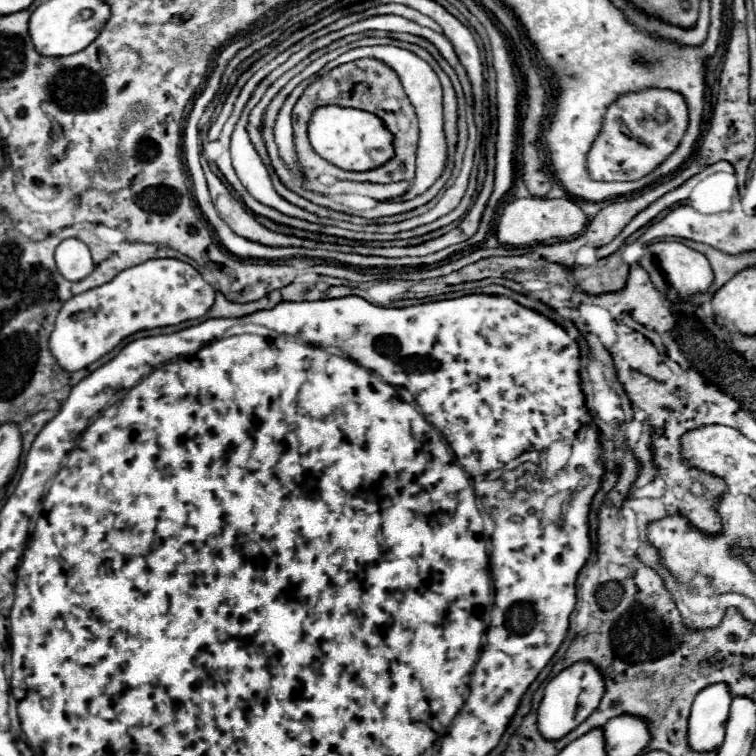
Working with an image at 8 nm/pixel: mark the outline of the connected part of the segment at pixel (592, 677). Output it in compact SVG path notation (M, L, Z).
M575 662L559 672L547 686L539 706L539 730L549 740L559 740L575 730L599 706L603 698L603 674L593 662Z

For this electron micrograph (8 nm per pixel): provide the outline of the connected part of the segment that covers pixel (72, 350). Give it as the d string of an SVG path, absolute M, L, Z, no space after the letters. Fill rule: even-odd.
M173 258L147 260L117 274L111 282L67 300L57 316L49 348L59 366L69 372L81 370L113 350L129 334L201 318L213 306L213 300L211 284L191 264Z

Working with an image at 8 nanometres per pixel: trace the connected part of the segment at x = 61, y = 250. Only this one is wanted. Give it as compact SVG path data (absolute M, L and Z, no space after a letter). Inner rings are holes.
M67 238L63 240L57 250L55 250L55 262L57 270L67 278L67 280L81 280L93 270L93 260L91 252L85 242L79 238Z

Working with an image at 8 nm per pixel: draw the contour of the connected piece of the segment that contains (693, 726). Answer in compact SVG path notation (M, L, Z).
M725 682L703 688L691 708L689 718L689 744L693 750L713 750L723 742L727 714L733 692Z

